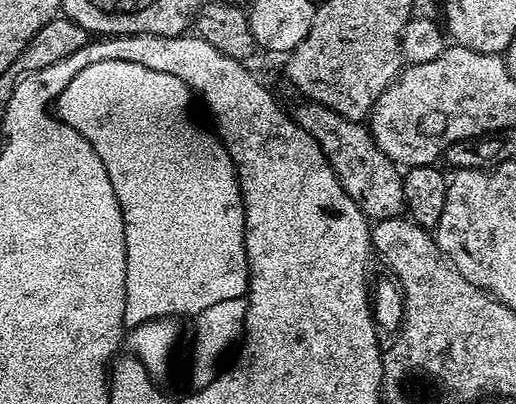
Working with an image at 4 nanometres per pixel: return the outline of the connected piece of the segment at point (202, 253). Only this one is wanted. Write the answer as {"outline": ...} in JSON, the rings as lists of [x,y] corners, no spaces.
{"outline":[[[107,61],[94,63],[90,67],[75,71],[70,76],[70,87],[62,91],[62,95],[54,102],[55,116],[65,125],[78,131],[92,145],[92,149],[102,159],[106,167],[106,175],[110,175],[110,183],[114,187],[114,195],[118,195],[118,203],[124,220],[126,235],[126,315],[124,324],[128,327],[146,324],[157,319],[177,319],[176,317],[195,318],[197,314],[213,307],[216,303],[228,299],[244,297],[248,292],[248,260],[244,247],[244,201],[240,198],[240,184],[236,179],[236,164],[224,149],[224,143],[215,132],[207,133],[204,129],[192,125],[188,118],[188,97],[190,90],[187,83],[174,75],[166,75],[162,71],[154,71],[150,67],[142,67],[129,61]]]}

